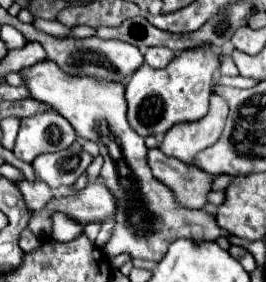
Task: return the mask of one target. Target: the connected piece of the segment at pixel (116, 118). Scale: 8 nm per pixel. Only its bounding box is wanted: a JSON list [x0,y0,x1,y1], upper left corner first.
[18,60,228,262]

